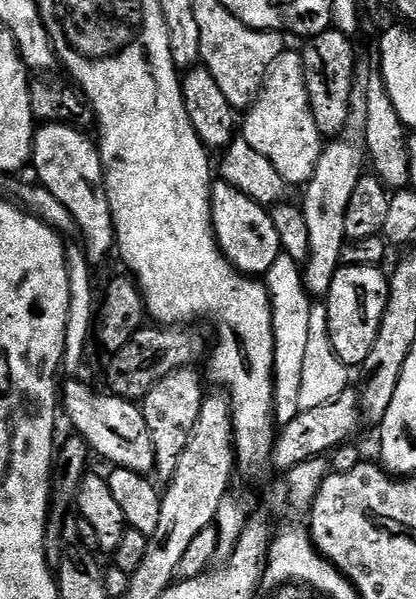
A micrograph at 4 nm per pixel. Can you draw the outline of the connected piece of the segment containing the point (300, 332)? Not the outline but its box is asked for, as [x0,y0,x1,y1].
[264,253,311,424]

